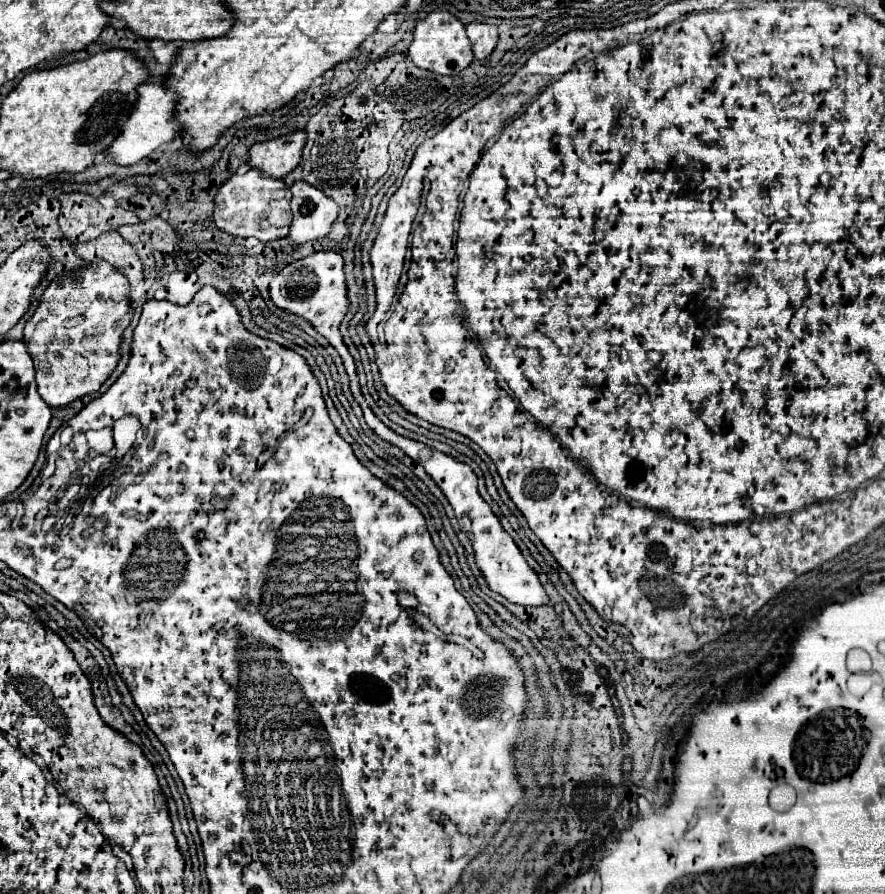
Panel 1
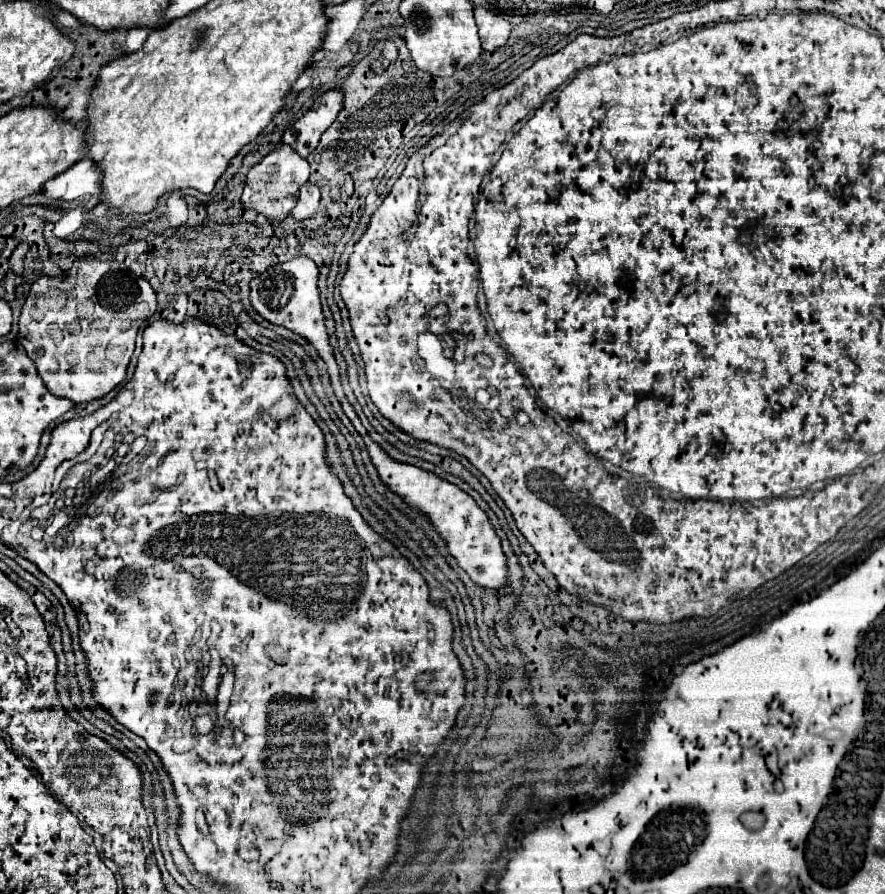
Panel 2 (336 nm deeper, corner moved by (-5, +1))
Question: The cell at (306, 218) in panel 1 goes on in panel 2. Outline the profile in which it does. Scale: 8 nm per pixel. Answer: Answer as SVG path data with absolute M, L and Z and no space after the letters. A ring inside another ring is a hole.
M306 182L300 186L300 196L298 196L298 204L296 208L292 210L292 216L296 220L306 220L306 218L312 218L314 212L318 210L320 206L320 190L318 186Z

